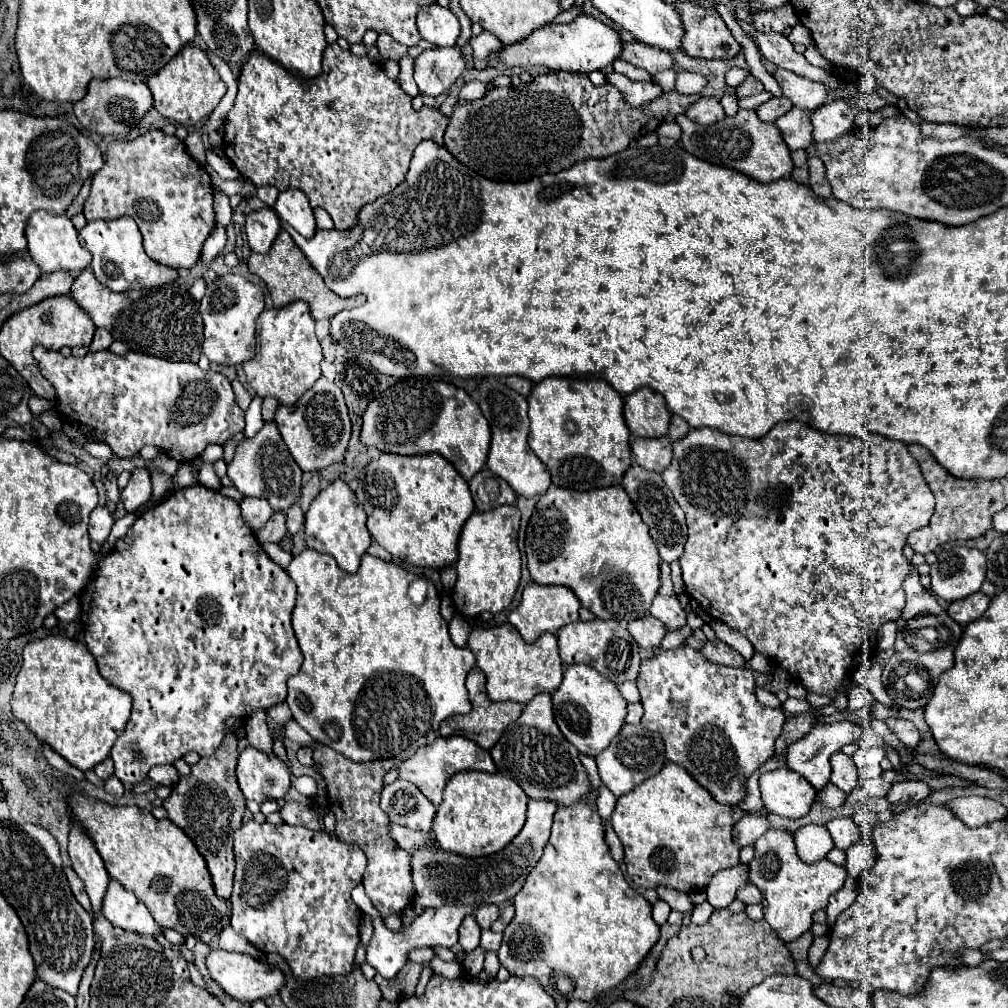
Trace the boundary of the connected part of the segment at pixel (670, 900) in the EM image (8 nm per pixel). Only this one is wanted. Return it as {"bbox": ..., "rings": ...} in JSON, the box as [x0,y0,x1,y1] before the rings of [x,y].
{"bbox":[657,888,695,914],"rings":[[[657,888],[657,894],[659,894],[659,898],[661,900],[665,900],[669,906],[671,906],[671,910],[675,910],[675,912],[679,912],[679,914],[687,914],[687,912],[691,912],[693,908],[695,908],[695,904],[689,900],[689,896],[687,894],[683,894],[683,892],[677,892],[677,890],[669,890],[669,888]]]}

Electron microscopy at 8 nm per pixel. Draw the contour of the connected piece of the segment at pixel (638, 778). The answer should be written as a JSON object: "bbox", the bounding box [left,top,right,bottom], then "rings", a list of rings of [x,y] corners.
{"bbox":[595,724,665,798],"rings":[[[625,724],[621,728],[621,732],[613,738],[609,748],[603,750],[595,760],[597,760],[599,776],[601,776],[603,784],[619,798],[619,796],[625,796],[627,792],[631,792],[635,786],[645,782],[647,778],[655,776],[663,768],[665,748],[663,748],[663,740],[661,740],[661,736],[657,736],[657,732],[645,730],[641,724],[637,724],[637,726]]]}

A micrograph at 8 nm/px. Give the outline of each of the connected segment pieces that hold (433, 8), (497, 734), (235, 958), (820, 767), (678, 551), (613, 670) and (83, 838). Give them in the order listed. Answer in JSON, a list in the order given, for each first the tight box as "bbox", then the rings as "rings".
[{"bbox":[417,4,461,46],"rings":[[[431,4],[417,14],[417,28],[421,38],[433,46],[455,46],[461,34],[457,16],[449,8]]]},{"bbox":[441,668,523,750],"rings":[[[473,668],[467,676],[467,690],[469,690],[469,700],[473,704],[471,712],[465,716],[451,716],[447,720],[441,722],[441,736],[449,738],[449,736],[465,736],[469,740],[473,740],[475,744],[479,744],[485,750],[491,750],[493,744],[501,738],[501,734],[505,732],[505,726],[513,724],[513,720],[517,720],[523,712],[523,706],[517,702],[493,702],[487,696],[485,690],[485,676],[479,668]]]},{"bbox":[207,950,285,1002],"rings":[[[211,950],[207,956],[207,968],[211,972],[211,978],[235,1000],[239,1002],[255,1002],[255,1000],[267,1000],[269,996],[279,994],[279,988],[283,988],[285,984],[285,974],[275,968],[269,966],[265,962],[255,960],[249,954],[237,954],[237,952],[225,952],[225,950]]]},{"bbox":[787,722,863,790],"rings":[[[851,722],[817,724],[817,726],[813,726],[813,730],[811,730],[805,738],[801,738],[801,740],[797,740],[795,744],[789,746],[789,750],[787,750],[787,766],[789,766],[793,772],[801,774],[815,790],[821,790],[821,788],[825,788],[825,784],[829,782],[829,776],[831,776],[829,758],[831,758],[835,752],[839,752],[845,744],[857,742],[857,740],[861,738],[861,734],[863,734],[863,728],[861,728],[861,726],[855,726],[855,724],[851,724]]]},{"bbox":[621,464,687,564],"rings":[[[633,464],[623,480],[621,480],[625,492],[629,494],[631,502],[635,504],[637,512],[641,514],[643,522],[651,528],[651,538],[655,540],[657,548],[659,548],[659,556],[663,562],[671,564],[675,560],[681,558],[683,554],[683,548],[685,548],[685,542],[687,542],[687,524],[685,524],[685,516],[681,512],[681,508],[677,506],[673,494],[669,492],[669,488],[665,486],[661,474],[657,472],[649,472],[645,468],[639,468],[637,464]]]},{"bbox":[559,620,639,684],"rings":[[[591,620],[591,622],[573,622],[565,628],[559,630],[559,652],[561,652],[561,660],[563,664],[589,664],[593,666],[597,672],[601,672],[605,678],[613,680],[615,684],[623,684],[623,682],[635,682],[637,680],[637,672],[639,672],[639,646],[633,640],[633,636],[619,624],[613,620]]]},{"bbox":[69,824,109,914],"rings":[[[77,824],[69,832],[69,856],[73,862],[73,870],[85,882],[87,894],[91,898],[93,914],[99,914],[101,900],[105,898],[105,888],[109,886],[109,874],[103,866],[101,856],[95,850],[93,842],[83,832],[83,828]]]}]

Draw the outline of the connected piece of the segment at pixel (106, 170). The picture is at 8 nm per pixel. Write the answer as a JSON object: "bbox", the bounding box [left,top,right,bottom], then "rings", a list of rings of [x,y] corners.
{"bbox":[83,130,215,268],"rings":[[[151,130],[133,142],[119,140],[109,146],[105,166],[91,180],[91,194],[85,202],[83,214],[87,222],[131,216],[143,234],[143,246],[149,258],[171,268],[191,268],[197,264],[201,246],[215,226],[211,176],[207,174],[205,166],[187,154],[185,144],[177,136],[167,136],[161,130]]]}

